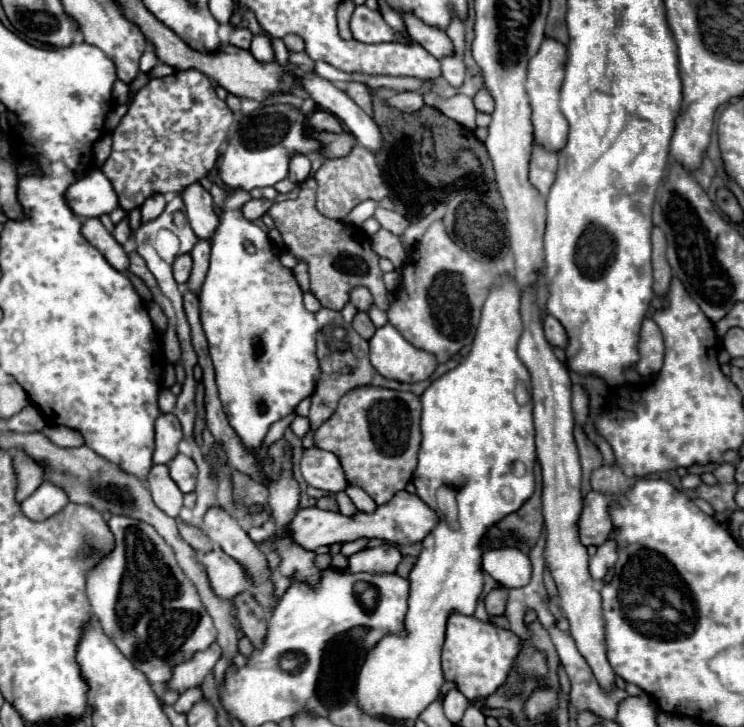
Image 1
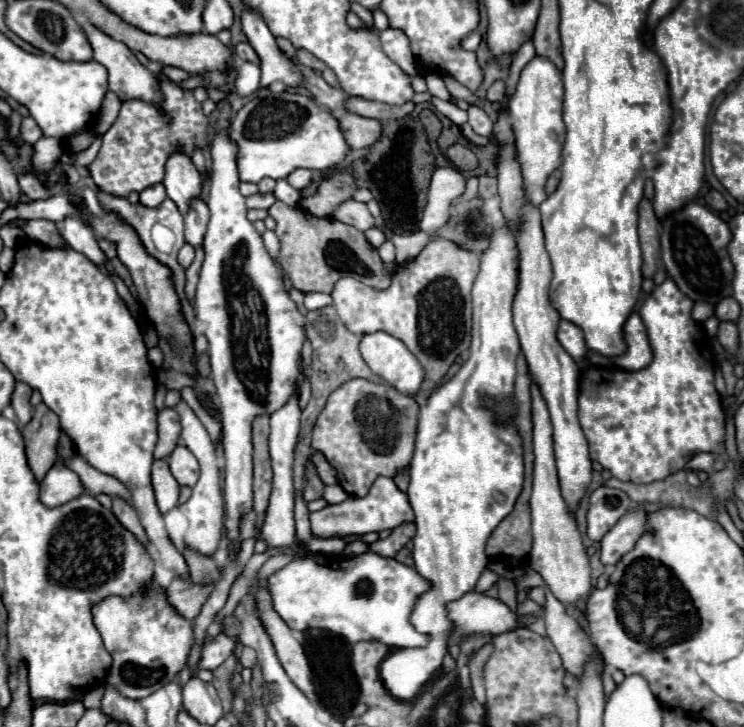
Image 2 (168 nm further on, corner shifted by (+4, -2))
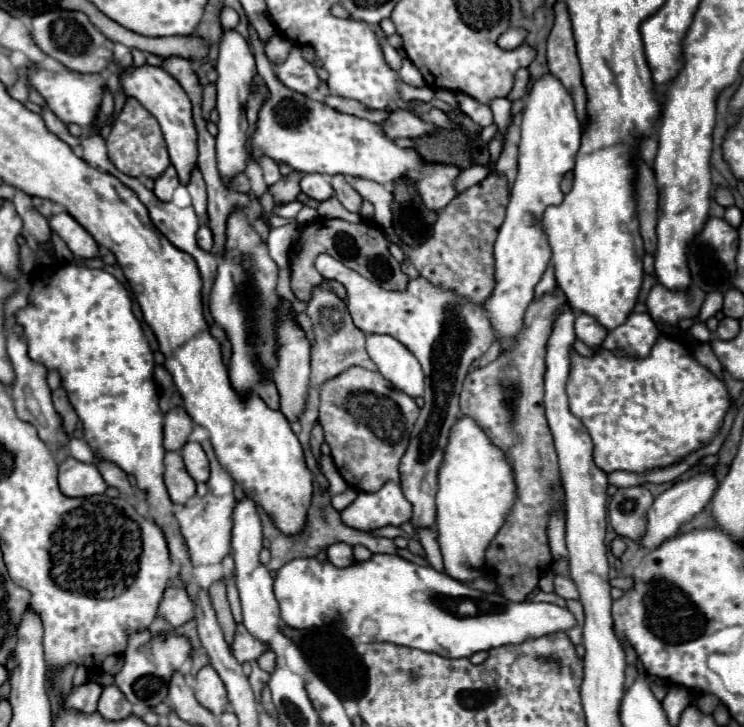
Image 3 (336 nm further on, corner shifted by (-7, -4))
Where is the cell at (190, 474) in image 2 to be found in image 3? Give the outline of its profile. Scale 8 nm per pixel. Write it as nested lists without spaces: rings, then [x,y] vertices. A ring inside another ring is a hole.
[[[187,442],[181,448],[181,458],[185,462],[189,476],[195,482],[207,482],[209,480],[209,462],[207,462],[203,448],[197,442]]]

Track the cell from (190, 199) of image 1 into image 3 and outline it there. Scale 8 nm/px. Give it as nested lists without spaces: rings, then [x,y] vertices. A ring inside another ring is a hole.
[[[129,66],[119,70],[119,82],[121,82],[121,90],[125,96],[131,96],[135,100],[139,100],[161,124],[165,142],[167,142],[167,150],[169,150],[169,158],[171,164],[177,170],[179,182],[187,184],[187,180],[191,180],[191,168],[197,168],[197,130],[195,130],[195,122],[193,122],[193,112],[191,112],[191,100],[185,94],[185,90],[181,88],[181,84],[167,74],[163,68],[157,66]]]

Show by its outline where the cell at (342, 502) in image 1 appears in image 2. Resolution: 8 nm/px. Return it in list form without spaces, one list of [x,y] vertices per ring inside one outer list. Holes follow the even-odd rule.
[[[332,484],[332,486],[324,486],[324,500],[328,504],[338,504],[338,502],[344,502],[348,498],[348,494],[338,486],[338,484]]]

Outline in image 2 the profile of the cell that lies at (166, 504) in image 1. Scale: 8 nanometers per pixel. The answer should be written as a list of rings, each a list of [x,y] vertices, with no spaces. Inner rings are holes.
[[[154,460],[152,486],[154,486],[154,494],[156,494],[156,504],[162,514],[166,514],[168,510],[172,510],[178,504],[180,486],[178,486],[176,478],[172,476],[166,460]]]

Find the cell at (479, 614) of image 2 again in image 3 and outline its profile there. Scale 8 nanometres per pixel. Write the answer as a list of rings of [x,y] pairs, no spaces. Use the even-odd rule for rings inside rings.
[[[373,554],[369,560],[353,562],[347,568],[337,568],[331,562],[321,562],[319,558],[295,558],[277,572],[273,590],[281,608],[281,618],[291,628],[301,630],[339,624],[343,634],[357,644],[391,642],[423,652],[435,652],[445,658],[471,658],[479,650],[489,650],[505,644],[521,644],[523,640],[533,640],[553,632],[565,632],[575,626],[575,618],[567,608],[559,608],[547,602],[511,602],[501,594],[487,594],[469,588],[431,566],[413,564],[397,554]]]

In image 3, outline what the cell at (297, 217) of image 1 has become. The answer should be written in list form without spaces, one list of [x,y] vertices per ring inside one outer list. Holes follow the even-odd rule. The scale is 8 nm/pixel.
[[[317,218],[301,230],[301,236],[295,244],[295,254],[291,260],[291,288],[299,300],[307,302],[311,298],[311,288],[315,288],[321,282],[321,276],[315,270],[315,258],[319,254],[329,254],[343,266],[359,272],[363,278],[379,284],[385,290],[403,290],[409,278],[401,272],[399,262],[389,254],[387,246],[389,242],[385,234],[373,224],[351,224],[339,218]]]

